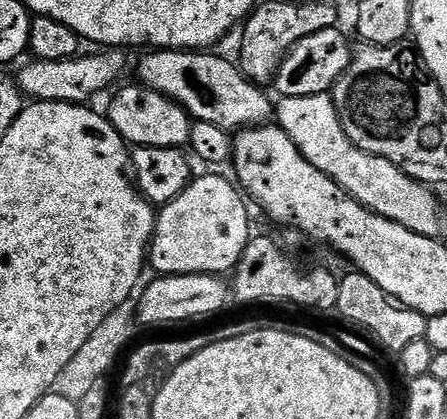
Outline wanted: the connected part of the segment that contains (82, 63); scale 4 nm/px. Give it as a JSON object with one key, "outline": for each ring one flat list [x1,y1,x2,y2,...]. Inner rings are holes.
{"outline":[[107,48,95,53,99,54,91,54,88,58,76,56,64,62,28,61,28,66,17,74,19,89,28,99,40,102,90,103,94,94,110,91,116,85,114,82,127,70,127,58,123,55,126,53,122,49]]}

